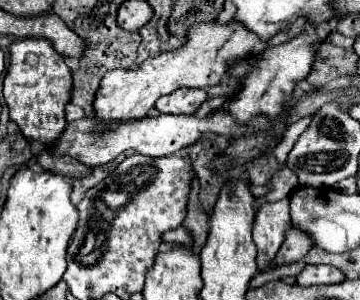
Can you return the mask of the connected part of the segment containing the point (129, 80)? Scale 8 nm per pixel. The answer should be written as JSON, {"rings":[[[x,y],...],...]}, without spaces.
{"rings":[[[217,21],[193,25],[189,29],[187,43],[181,49],[167,51],[153,59],[147,59],[137,69],[113,69],[103,75],[101,87],[97,89],[95,101],[93,101],[93,117],[97,119],[97,133],[107,131],[125,121],[145,119],[149,115],[149,111],[155,107],[155,101],[163,95],[169,95],[175,89],[181,89],[181,87],[207,89],[211,85],[219,85],[219,81],[223,79],[223,75],[229,69],[229,63],[227,63],[229,59],[243,59],[251,51],[263,51],[263,47],[279,45],[279,43],[295,37],[295,33],[299,33],[301,25],[303,25],[303,21],[297,21],[287,33],[279,33],[269,43],[259,41],[243,25],[235,25],[235,21],[229,25],[219,25]]]}

